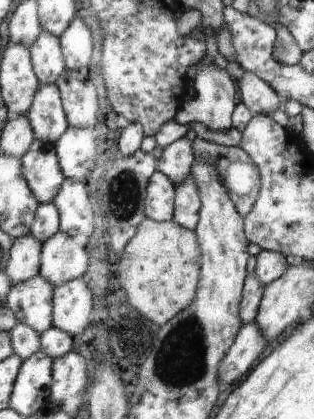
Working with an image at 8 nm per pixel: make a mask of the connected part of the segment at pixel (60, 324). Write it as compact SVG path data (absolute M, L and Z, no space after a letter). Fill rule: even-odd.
M83 279L70 280L53 288L53 326L76 337L90 322L92 292Z

